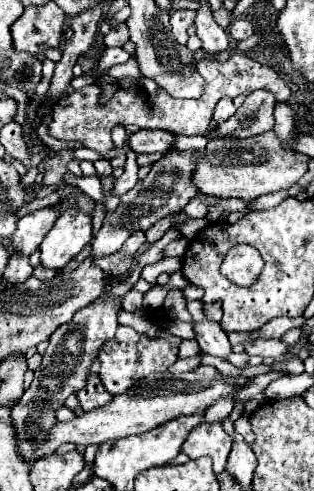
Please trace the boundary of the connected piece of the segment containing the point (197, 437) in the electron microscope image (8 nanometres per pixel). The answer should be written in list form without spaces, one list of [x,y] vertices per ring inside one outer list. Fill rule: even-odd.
[[[205,422],[193,428],[181,446],[181,452],[185,452],[193,460],[209,456],[213,460],[215,474],[221,474],[225,470],[229,450],[231,450],[231,436],[225,434],[221,422],[211,422],[211,424]]]

